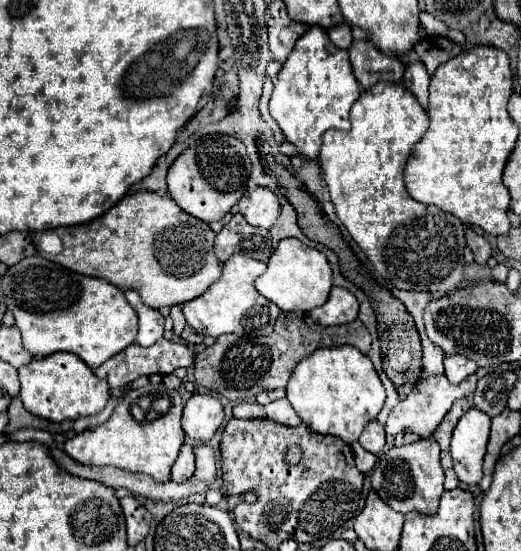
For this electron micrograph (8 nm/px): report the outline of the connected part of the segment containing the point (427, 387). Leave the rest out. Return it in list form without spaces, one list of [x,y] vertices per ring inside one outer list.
[[[437,375],[433,379],[429,377],[423,383],[417,383],[413,387],[411,395],[405,401],[399,401],[399,405],[389,413],[389,419],[385,423],[387,435],[397,435],[397,433],[411,431],[411,433],[417,433],[421,437],[429,437],[437,429],[437,425],[441,423],[441,419],[445,417],[445,413],[451,409],[451,405],[457,399],[463,399],[469,393],[473,393],[475,385],[477,385],[477,375],[469,375],[465,381],[461,381],[457,385],[449,383],[445,375]]]

